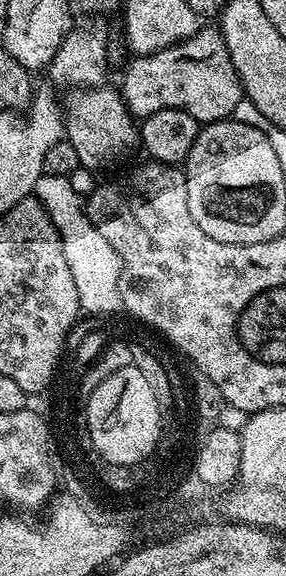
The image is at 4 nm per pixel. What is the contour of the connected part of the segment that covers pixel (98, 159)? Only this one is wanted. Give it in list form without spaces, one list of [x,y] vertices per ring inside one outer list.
[[[89,88],[67,106],[66,139],[78,151],[82,168],[100,172],[123,161],[139,142],[136,119],[116,89]]]

